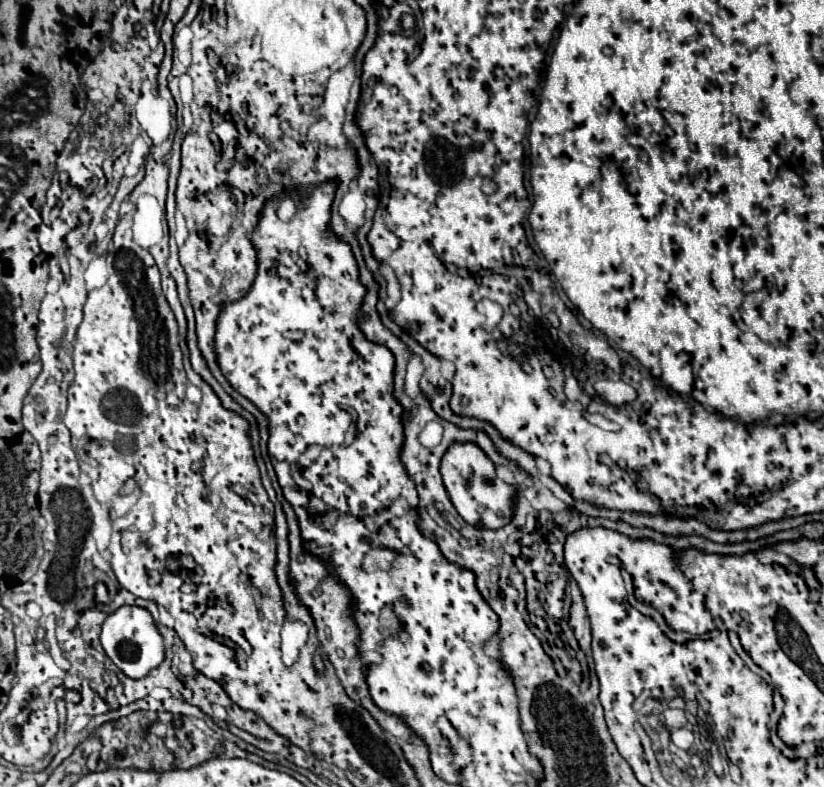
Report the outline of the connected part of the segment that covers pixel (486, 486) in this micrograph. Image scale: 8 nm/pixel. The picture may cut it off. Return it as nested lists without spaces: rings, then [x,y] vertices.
[[[453,443],[443,453],[439,471],[451,503],[469,525],[479,529],[501,529],[511,523],[519,489],[517,485],[509,485],[497,479],[495,463],[475,443]]]

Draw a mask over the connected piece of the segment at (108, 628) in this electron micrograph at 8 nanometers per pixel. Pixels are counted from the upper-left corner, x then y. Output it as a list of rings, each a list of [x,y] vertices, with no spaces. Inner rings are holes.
[[[123,605],[115,613],[111,613],[101,631],[101,645],[107,653],[107,657],[131,679],[143,679],[147,673],[161,665],[163,661],[163,637],[159,635],[153,617],[143,607],[129,607]]]

